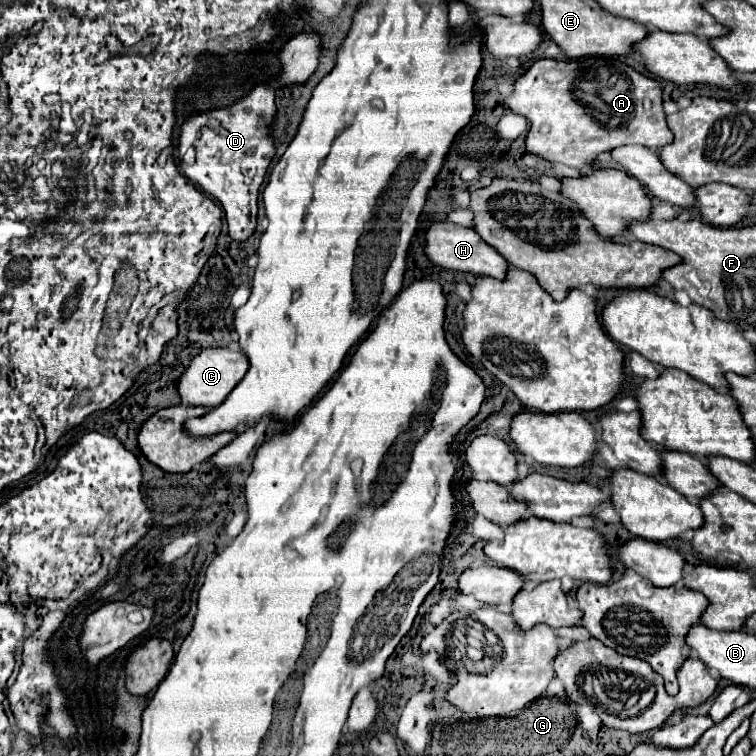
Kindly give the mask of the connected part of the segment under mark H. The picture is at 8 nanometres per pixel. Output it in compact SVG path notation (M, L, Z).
M450 221L430 225L430 229L426 231L426 255L440 267L472 275L506 279L506 273L510 271L510 263L494 247L490 247L474 229L466 229Z

